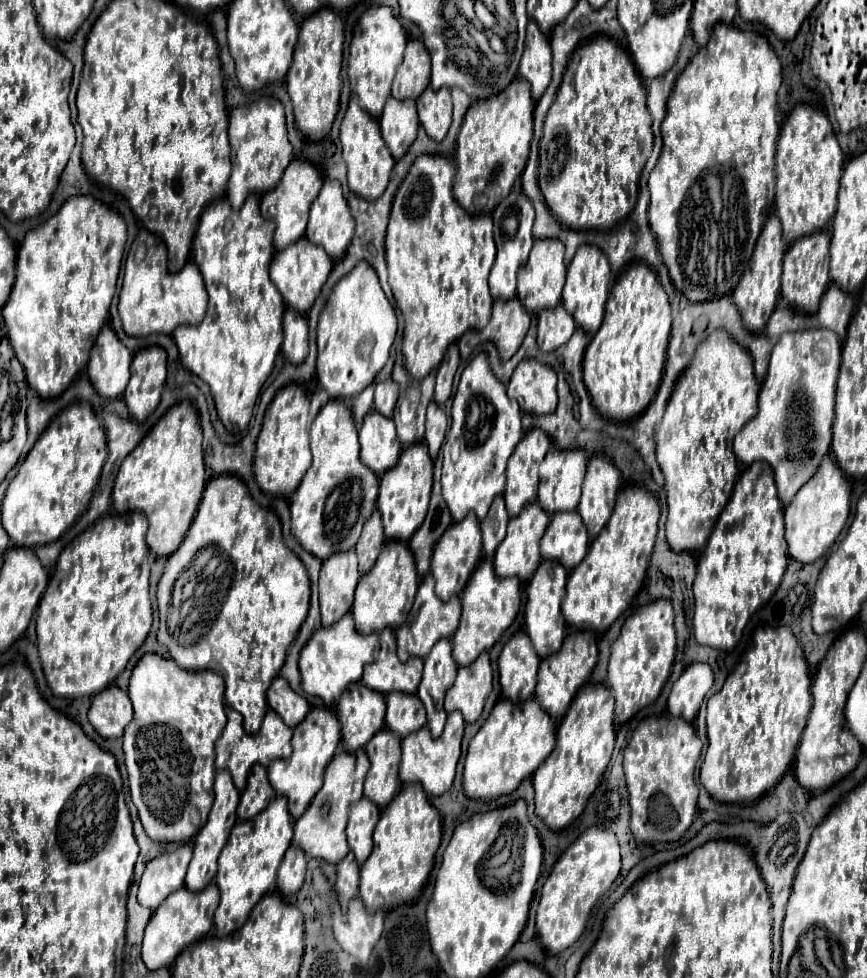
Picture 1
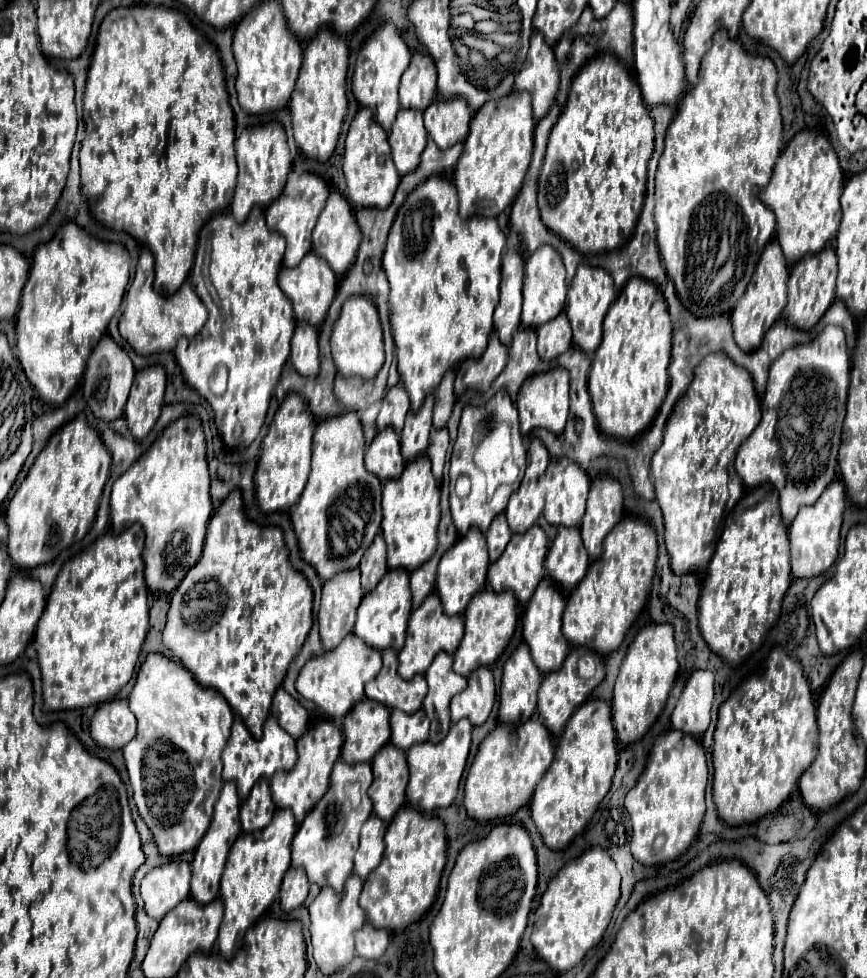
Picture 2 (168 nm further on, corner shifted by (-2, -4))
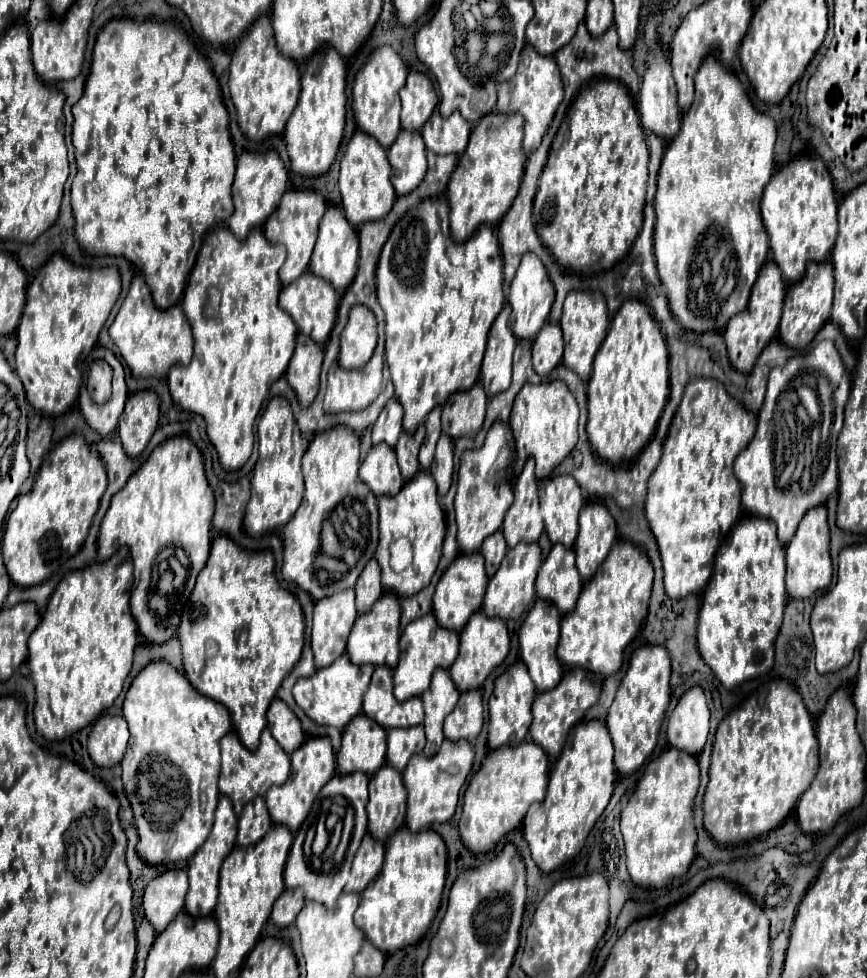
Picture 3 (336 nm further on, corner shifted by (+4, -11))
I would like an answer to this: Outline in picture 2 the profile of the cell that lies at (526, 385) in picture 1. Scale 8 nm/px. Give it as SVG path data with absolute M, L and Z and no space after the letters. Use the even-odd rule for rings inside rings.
M562 367L550 369L546 373L538 373L528 377L522 383L522 389L516 397L516 407L520 413L520 429L528 433L534 427L544 427L552 433L562 433L568 419L568 371Z

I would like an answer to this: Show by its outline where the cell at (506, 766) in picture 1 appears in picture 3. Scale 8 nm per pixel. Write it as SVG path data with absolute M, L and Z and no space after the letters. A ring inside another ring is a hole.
M526 740L524 744L516 748L498 748L496 752L490 752L486 760L482 762L480 772L474 774L472 782L466 788L464 794L464 812L458 822L460 838L462 844L472 852L472 854L488 854L496 850L498 842L512 830L518 830L522 826L522 820L528 812L528 808L534 802L542 802L546 796L546 786L548 786L548 756L546 752L534 744L532 740Z

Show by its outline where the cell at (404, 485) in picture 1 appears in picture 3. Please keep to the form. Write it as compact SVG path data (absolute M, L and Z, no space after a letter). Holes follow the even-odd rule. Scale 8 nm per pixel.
M420 470L410 482L404 484L398 496L394 498L378 498L380 506L380 544L376 548L376 560L382 568L382 584L386 592L392 592L396 596L414 596L422 588L426 588L438 568L438 560L442 556L442 542L446 536L446 522L444 512L438 504L436 494L436 482L432 480L430 472ZM398 538L410 538L414 548L414 562L400 574L396 574L390 568L390 544Z

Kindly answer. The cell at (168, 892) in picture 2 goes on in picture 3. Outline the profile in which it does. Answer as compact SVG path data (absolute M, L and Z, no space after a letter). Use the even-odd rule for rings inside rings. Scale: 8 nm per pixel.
M172 868L158 878L154 878L144 892L142 908L146 920L156 932L166 930L166 926L184 910L184 896L188 890L188 876L180 868Z

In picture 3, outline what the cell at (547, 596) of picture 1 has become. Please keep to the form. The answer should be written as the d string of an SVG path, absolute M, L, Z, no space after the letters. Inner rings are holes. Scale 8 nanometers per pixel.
M536 600L536 604L528 612L528 616L520 628L520 634L518 634L520 636L520 656L530 672L530 678L536 684L536 692L552 690L560 682L562 672L564 672L564 668L556 656L556 646L558 646L558 638L560 638L560 618L562 616L554 604Z

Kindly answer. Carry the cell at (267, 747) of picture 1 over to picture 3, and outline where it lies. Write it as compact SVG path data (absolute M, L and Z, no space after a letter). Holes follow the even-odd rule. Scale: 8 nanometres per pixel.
M268 728L262 732L260 746L256 750L244 748L244 744L240 744L240 738L236 736L236 732L228 732L222 738L220 748L222 748L220 792L232 800L232 804L236 808L236 814L242 812L242 808L248 800L252 800L256 796L264 796L270 786L284 784L284 780L288 780L290 756L280 748L280 744L274 740L274 736L270 734Z

